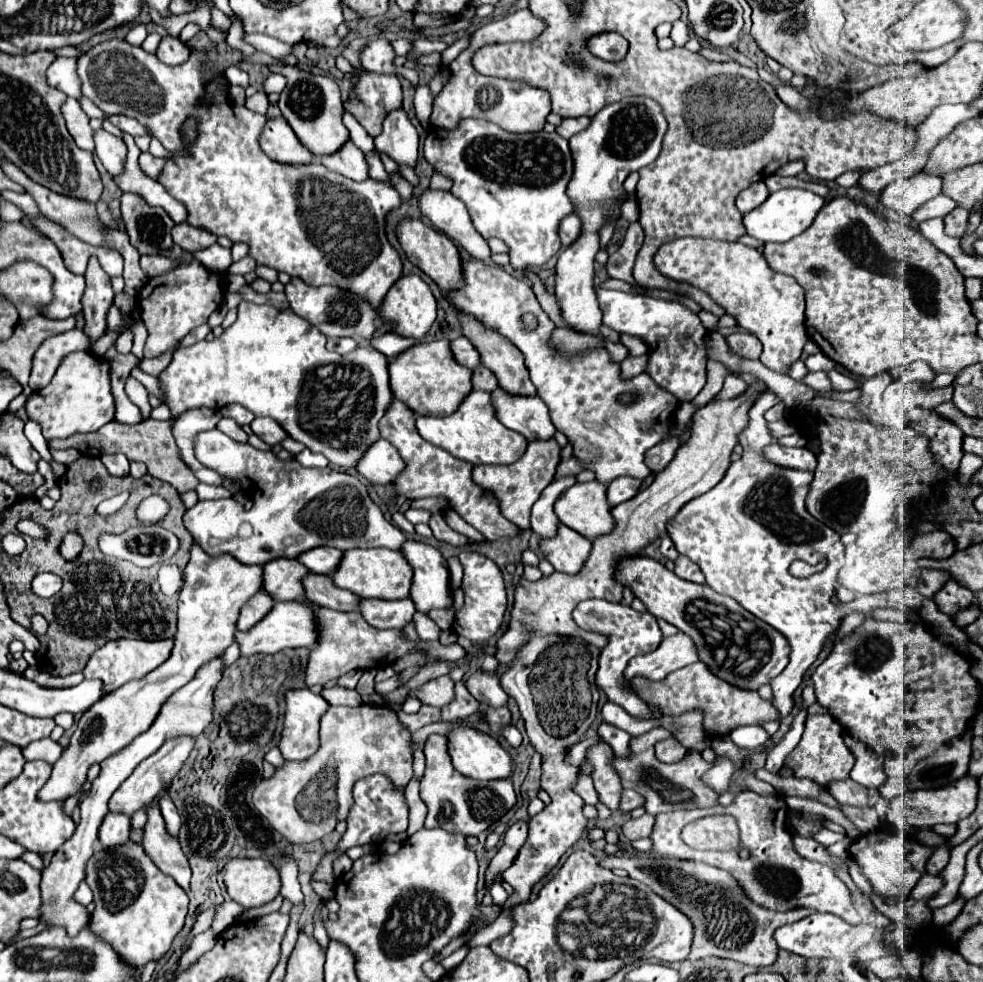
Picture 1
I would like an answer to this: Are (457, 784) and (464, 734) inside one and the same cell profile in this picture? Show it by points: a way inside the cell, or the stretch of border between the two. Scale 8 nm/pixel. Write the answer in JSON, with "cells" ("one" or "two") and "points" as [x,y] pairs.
{"cells":"two","points":[[447,736],[449,741],[448,751],[452,763],[464,777],[469,777],[471,780],[478,780],[479,782],[511,779]]}

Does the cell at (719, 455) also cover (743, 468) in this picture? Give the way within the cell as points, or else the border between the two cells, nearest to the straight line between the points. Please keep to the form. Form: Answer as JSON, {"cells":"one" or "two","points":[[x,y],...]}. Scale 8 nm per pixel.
{"cells":"two","points":[[671,519],[688,501],[700,497],[700,495],[715,487],[724,478],[731,463]]}

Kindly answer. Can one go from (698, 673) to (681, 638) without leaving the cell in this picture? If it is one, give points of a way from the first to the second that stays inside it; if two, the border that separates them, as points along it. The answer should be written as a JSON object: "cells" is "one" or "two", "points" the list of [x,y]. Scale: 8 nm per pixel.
{"cells":"two","points":[[629,681],[635,678],[643,678],[658,682],[664,680],[670,673],[694,664],[699,660]]}

